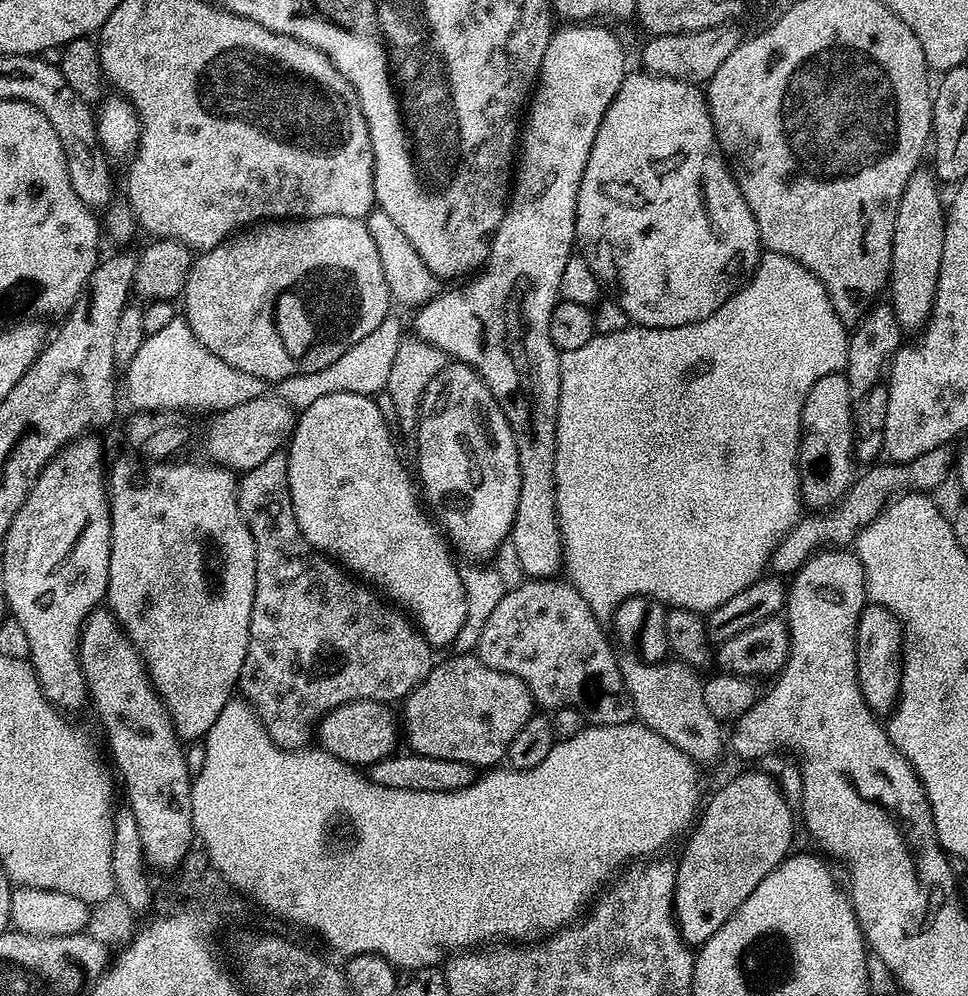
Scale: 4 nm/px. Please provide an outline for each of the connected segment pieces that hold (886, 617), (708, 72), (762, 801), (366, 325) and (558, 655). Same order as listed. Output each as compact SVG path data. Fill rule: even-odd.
M865 603L856 627L856 673L862 698L877 714L891 713L900 699L902 667L902 625L900 619L881 604Z
M729 22L710 26L706 30L697 32L683 32L682 34L666 34L645 39L644 49L640 52L643 71L651 72L654 76L665 76L681 80L687 84L697 86L707 85L708 81L718 74L718 66L738 50L742 39L741 33L736 33L737 25Z
M744 772L733 780L728 780L712 797L707 797L684 848L676 864L676 885L672 911L676 925L680 927L680 937L689 946L699 946L714 935L754 894L754 886L773 872L793 851L792 835L796 824L792 821L793 805L785 798L781 785L776 784L764 772Z
M341 216L261 222L229 236L218 246L201 251L195 257L182 293L183 300L182 316L188 321L190 330L194 330L194 338L198 338L198 342L202 342L202 346L206 346L210 354L234 366L234 370L254 374L254 378L265 382L279 382L286 378L314 374L314 370L326 370L326 366L338 362L338 358L342 358L342 354L346 354L346 350L350 350L352 344L362 342L362 338L366 338L366 334L370 334L378 326L378 322L382 322L390 314L386 274L382 274L382 262L378 262L378 246L374 246L374 241L370 239L367 223L363 219L355 220Z
M528 578L523 582L525 584L520 584L517 588L509 587L498 606L494 607L490 618L486 619L478 647L480 661L494 670L522 678L533 701L539 707L541 704L542 707L548 708L544 710L583 709L584 704L590 703L599 692L604 692L604 712L589 711L586 716L587 723L597 728L633 723L634 709L622 682L621 661L616 660L615 654L612 653L613 641L610 636L608 641L607 634L600 629L601 621L592 613L590 606L586 606L586 598L582 598L576 588L560 578Z

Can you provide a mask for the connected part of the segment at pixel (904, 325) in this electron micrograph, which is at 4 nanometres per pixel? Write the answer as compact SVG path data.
M921 166L906 182L906 190L902 194L902 202L898 202L898 218L894 218L894 242L892 243L892 270L890 273L890 303L898 318L901 329L923 329L932 314L932 304L936 300L938 274L942 266L942 242L944 241L944 221L946 219L945 201L940 201L941 189L938 187L935 171Z

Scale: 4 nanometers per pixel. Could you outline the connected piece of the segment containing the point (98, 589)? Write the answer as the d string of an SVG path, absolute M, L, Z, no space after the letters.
M85 434L79 440L73 440L67 444L55 458L48 461L48 465L40 472L40 476L34 482L26 502L14 514L14 518L8 527L8 533L2 537L4 544L4 596L8 599L8 608L11 619L17 620L26 630L26 639L30 642L28 655L32 668L36 671L36 677L40 679L40 688L44 691L51 704L65 714L72 714L79 710L89 699L88 683L84 680L84 671L80 668L80 631L84 629L84 622L91 612L101 607L102 601L108 595L108 579L110 578L110 550L112 549L112 515L108 509L108 489L106 487L106 460L104 464L104 448L95 440L95 435Z

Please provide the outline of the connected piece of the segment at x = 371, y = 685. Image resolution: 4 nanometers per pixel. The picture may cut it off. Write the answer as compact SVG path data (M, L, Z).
M287 451L270 454L266 462L243 473L236 497L256 547L256 593L250 614L250 642L238 688L268 729L273 742L280 748L300 750L311 736L313 739L314 729L322 717L338 706L355 700L403 701L432 673L434 649L403 611L385 602L371 587L357 582L324 553L308 545L294 518Z

